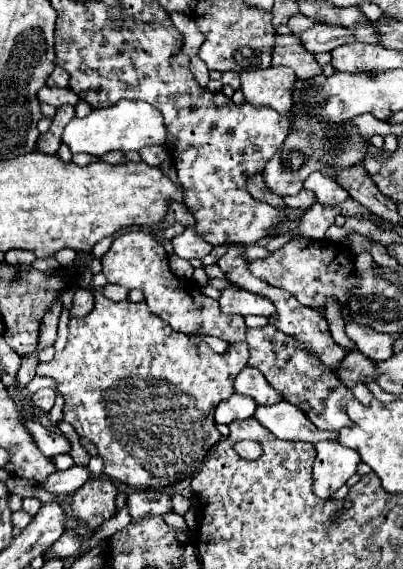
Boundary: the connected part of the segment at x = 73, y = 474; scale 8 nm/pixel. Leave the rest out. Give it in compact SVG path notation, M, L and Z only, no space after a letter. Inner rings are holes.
M73 466L65 472L55 472L41 486L51 494L69 494L81 488L89 478L89 470L85 466Z

